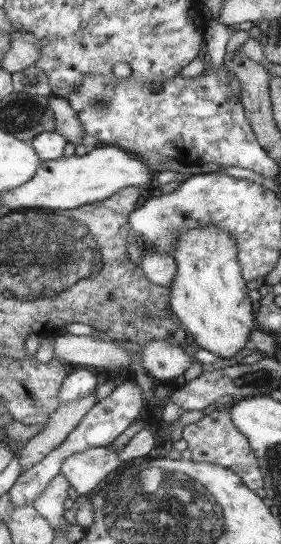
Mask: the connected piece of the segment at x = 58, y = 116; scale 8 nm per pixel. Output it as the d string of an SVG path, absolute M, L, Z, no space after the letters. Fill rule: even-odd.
M51 95L47 98L47 106L53 114L55 120L55 132L59 134L67 143L81 144L80 137L85 135L79 118L75 116L73 108L69 106L65 98L53 97Z

